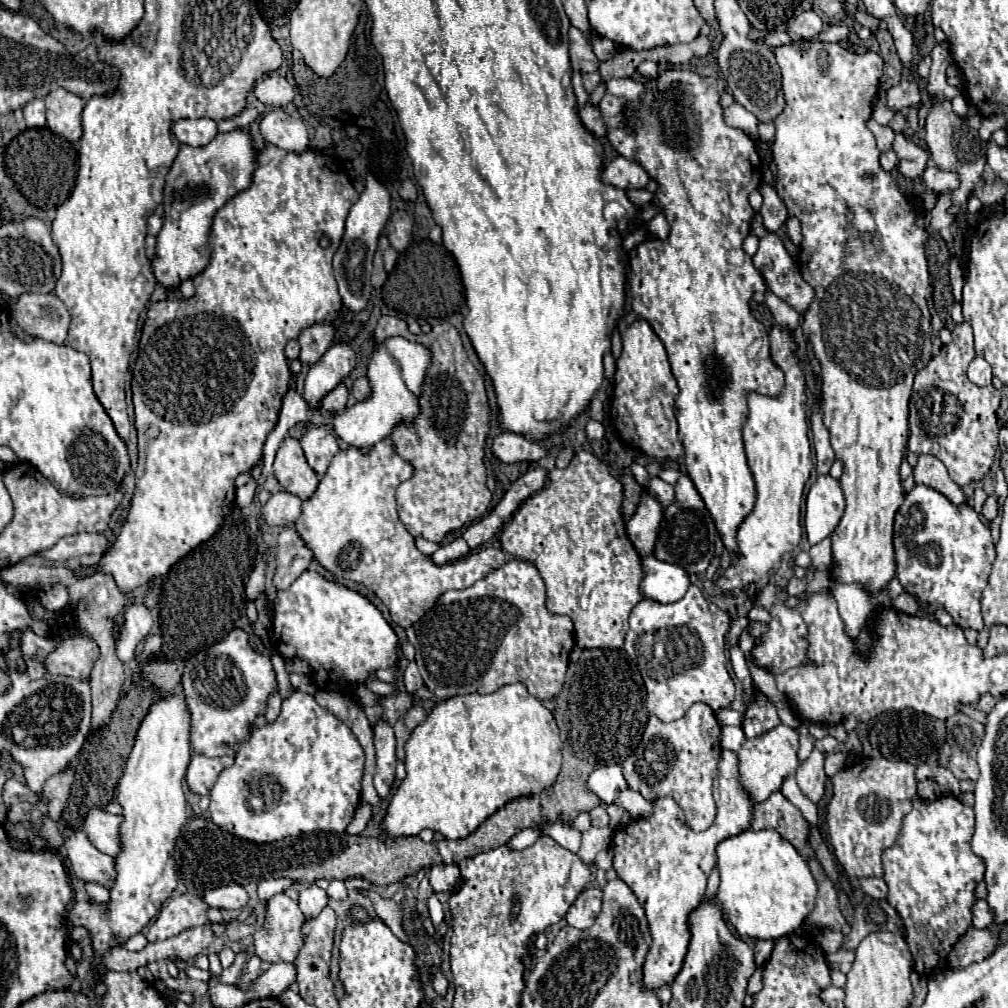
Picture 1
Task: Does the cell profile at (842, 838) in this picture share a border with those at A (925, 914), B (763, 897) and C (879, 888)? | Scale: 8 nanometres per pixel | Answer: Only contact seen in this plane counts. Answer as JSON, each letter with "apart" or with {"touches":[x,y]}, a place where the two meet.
{"A":{"touches":[897,835]},"B":"apart","C":{"touches":[869,876]}}

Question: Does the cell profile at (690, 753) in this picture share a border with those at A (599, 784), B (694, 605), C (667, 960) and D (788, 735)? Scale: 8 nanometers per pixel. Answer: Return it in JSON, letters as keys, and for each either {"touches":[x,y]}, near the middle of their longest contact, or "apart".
{"A":{"touches":[624,776]},"B":{"touches":[684,712]},"C":{"touches":[684,813]},"D":{"touches":[719,738]}}

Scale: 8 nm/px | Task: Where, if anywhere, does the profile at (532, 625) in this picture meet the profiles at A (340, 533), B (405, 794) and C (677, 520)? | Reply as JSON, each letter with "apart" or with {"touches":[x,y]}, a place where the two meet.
{"A":{"touches":[457,589]},"B":{"touches":[495,691]},"C":"apart"}

